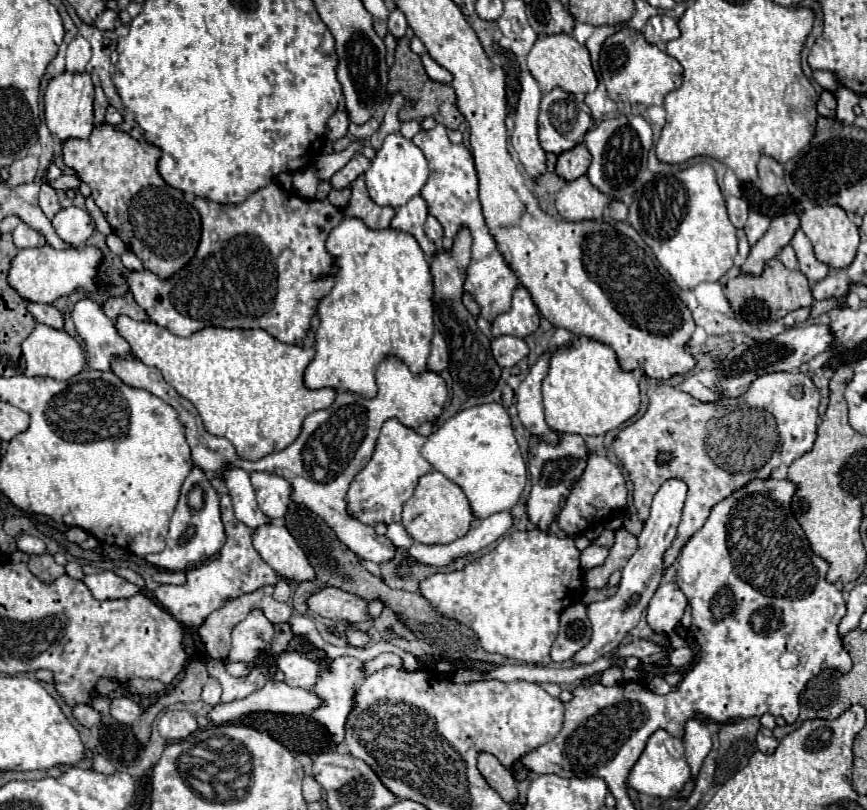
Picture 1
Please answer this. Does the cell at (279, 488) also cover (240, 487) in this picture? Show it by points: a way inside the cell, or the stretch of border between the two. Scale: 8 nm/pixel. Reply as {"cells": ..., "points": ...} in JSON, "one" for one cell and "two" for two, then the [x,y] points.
{"cells":"two","points":[[250,473],[251,483],[256,493],[258,506],[260,507],[260,510],[262,510],[262,512],[264,512],[266,516],[269,516],[274,522]]}

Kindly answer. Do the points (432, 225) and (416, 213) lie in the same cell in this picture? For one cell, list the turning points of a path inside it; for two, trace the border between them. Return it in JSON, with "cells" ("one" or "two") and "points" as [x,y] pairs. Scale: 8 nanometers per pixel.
{"cells":"two","points":[[429,215],[426,218],[424,224],[424,232],[426,233],[426,236],[435,244],[435,247],[438,248]]}

